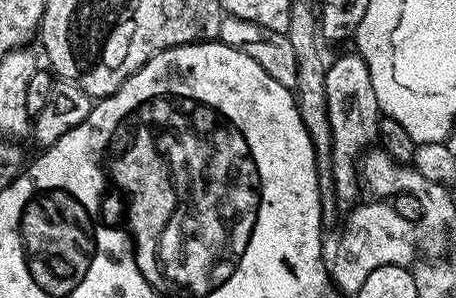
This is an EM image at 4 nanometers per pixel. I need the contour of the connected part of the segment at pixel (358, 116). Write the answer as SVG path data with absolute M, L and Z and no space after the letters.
M359 52L344 53L336 62L331 62L326 71L326 111L330 115L330 135L332 136L332 182L336 188L337 202L355 202L356 192L362 189L358 162L369 147L377 144L380 135L381 112L378 98L374 96L374 83L370 83L370 67L366 67Z

